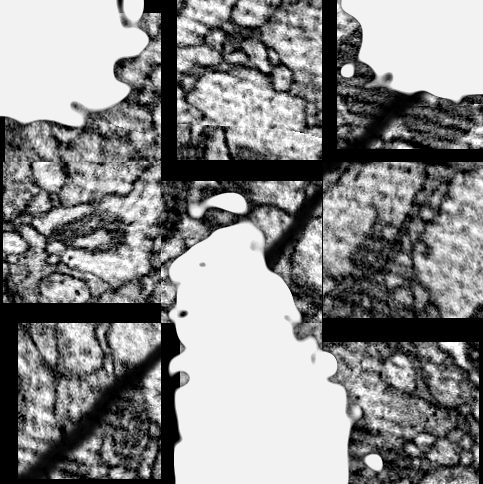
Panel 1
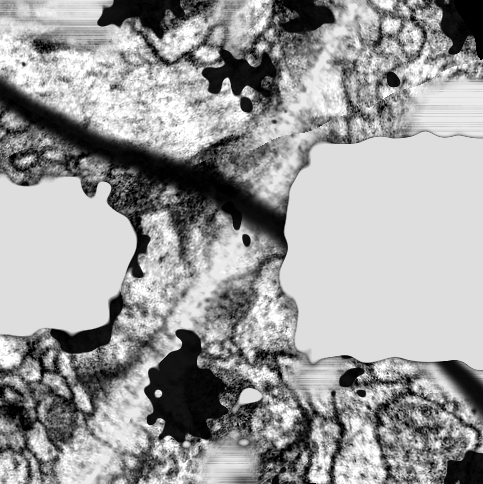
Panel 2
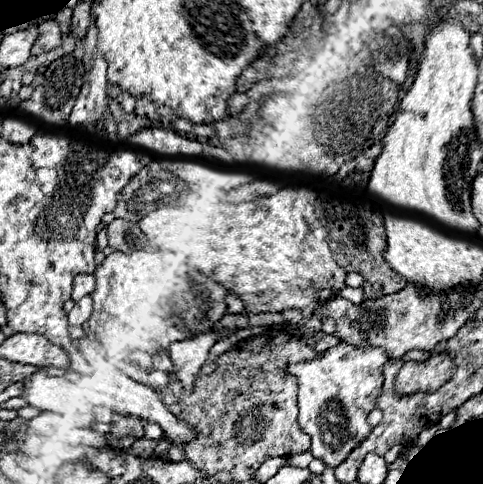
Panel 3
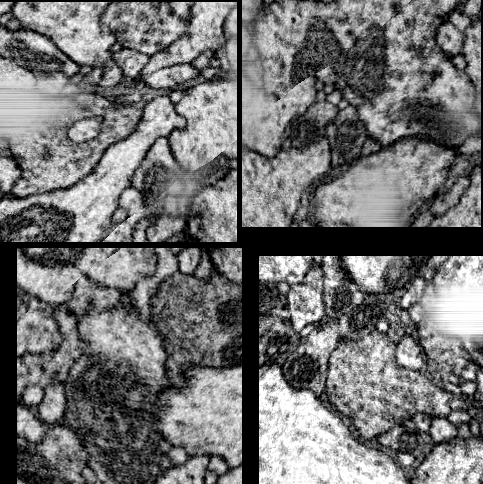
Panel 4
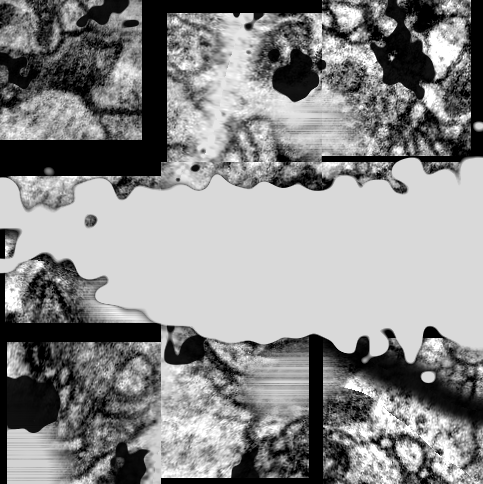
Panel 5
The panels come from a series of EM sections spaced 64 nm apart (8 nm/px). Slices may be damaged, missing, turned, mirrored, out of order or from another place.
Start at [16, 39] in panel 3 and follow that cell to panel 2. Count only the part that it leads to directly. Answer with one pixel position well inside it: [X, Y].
[10, 474]

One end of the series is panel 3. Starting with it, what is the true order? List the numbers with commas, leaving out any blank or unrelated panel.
3, 5, 1, 4, 2

